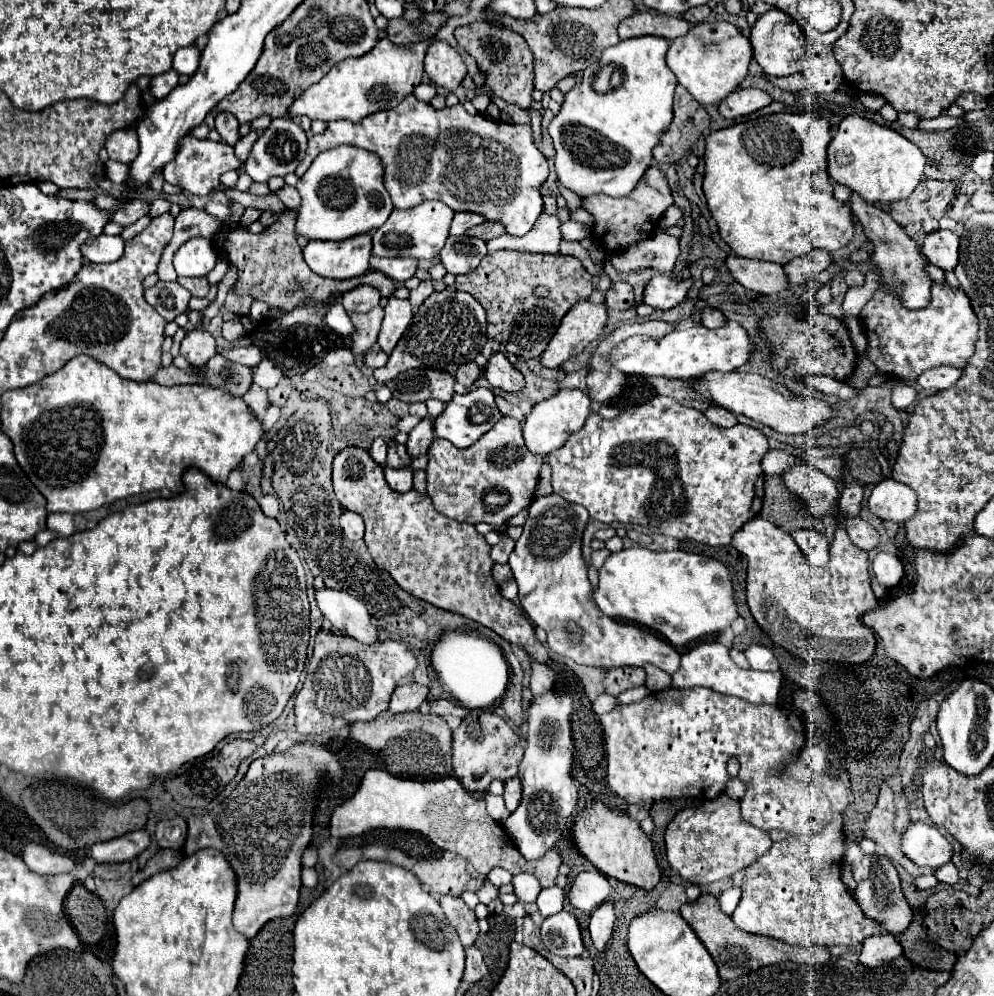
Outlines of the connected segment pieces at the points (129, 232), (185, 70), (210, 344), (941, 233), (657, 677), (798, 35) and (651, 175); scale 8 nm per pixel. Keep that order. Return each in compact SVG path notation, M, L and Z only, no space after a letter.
M143 216L143 218L139 218L137 222L133 222L131 226L125 226L125 228L123 228L123 232L121 232L121 236L123 236L125 240L129 240L129 238L137 236L137 234L139 234L139 230L143 230L149 222L151 222L151 218L149 218L149 216Z
M195 46L177 50L177 54L173 56L173 70L177 70L179 74L191 76L199 66L199 56L201 56L201 52Z
M205 330L189 332L181 342L181 356L185 356L187 362L197 368L203 368L215 354L215 338Z
M937 230L927 234L923 240L923 254L929 262L943 272L951 272L957 266L957 252L959 252L959 236L949 230Z
M645 664L643 666L645 672L647 672L647 680L645 680L645 688L649 692L655 692L655 690L663 690L663 688L669 688L671 686L671 676L663 670L659 670L657 666L653 664Z
M773 8L765 12L763 16L757 18L757 22L751 28L751 46L753 46L753 56L763 68L767 76L791 76L803 68L803 52L805 52L805 38L801 26L789 18L785 12Z
M651 166L639 180L635 190L627 196L613 198L605 194L593 194L589 198L583 198L583 208L595 218L595 224L591 226L591 236L607 252L621 252L633 244L639 244L641 240L647 240L649 234L657 228L657 220L671 204L673 196L669 184L657 166Z

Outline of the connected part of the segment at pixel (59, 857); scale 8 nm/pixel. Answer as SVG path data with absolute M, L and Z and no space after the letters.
M31 842L23 848L23 862L33 872L43 874L43 876L57 876L57 874L75 870L75 862L67 854L53 852L47 846L35 844L35 842Z

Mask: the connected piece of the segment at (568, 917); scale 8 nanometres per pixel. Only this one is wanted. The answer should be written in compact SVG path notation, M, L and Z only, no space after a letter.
M567 910L545 918L541 924L541 938L545 948L557 956L581 956L585 952L577 918Z

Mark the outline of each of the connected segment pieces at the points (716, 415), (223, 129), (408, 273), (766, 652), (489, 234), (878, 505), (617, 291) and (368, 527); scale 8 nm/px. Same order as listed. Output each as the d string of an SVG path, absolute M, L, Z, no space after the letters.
M709 406L709 410L705 412L705 416L717 424L717 426L735 426L737 424L737 418L733 412L721 408L721 406Z
M219 114L219 116L215 118L215 130L219 132L223 144L235 146L235 144L241 140L239 122L235 120L233 114Z
M370 257L370 268L383 272L385 276L389 276L395 282L405 282L407 278L415 276L417 270L417 260L415 258L377 258Z
M751 644L747 650L745 650L745 656L749 660L749 666L755 668L755 670L761 670L761 672L775 672L779 668L777 664L777 658L773 656L773 652L765 646L759 646L759 644Z
M483 222L483 224L479 224L479 226L475 226L475 228L469 228L465 234L467 236L477 236L477 238L481 238L481 240L491 240L491 238L497 238L497 236L501 236L505 230L503 230L503 226L501 224L497 224L497 222Z
M887 478L875 486L869 498L869 508L881 520L893 520L903 524L905 520L913 518L917 510L917 498L909 486Z
M615 282L605 294L605 306L615 310L627 310L635 306L633 300L633 288L627 282Z
M345 448L343 452L339 452L335 456L333 462L333 490L337 494L337 500L351 512L357 512L363 520L365 520L365 544L369 554L373 556L375 564L383 570L387 570L393 580L409 594L437 606L449 612L457 612L463 614L487 628L491 628L493 632L497 632L501 638L513 642L513 644L521 644L525 646L525 650L539 662L549 664L549 652L547 648L543 648L543 644L537 642L535 638L535 630L531 626L531 622L523 616L523 612L509 600L505 600L499 592L499 586L493 582L491 578L491 568L493 568L493 560L489 558L489 550L491 546L485 542L485 538L475 530L475 526L471 524L461 524L457 520L445 518L441 516L431 500L427 496L417 494L415 490L409 490L407 494L397 494L395 490L389 488L389 484L385 482L383 476L383 468L377 466L369 452L359 450L359 448Z

